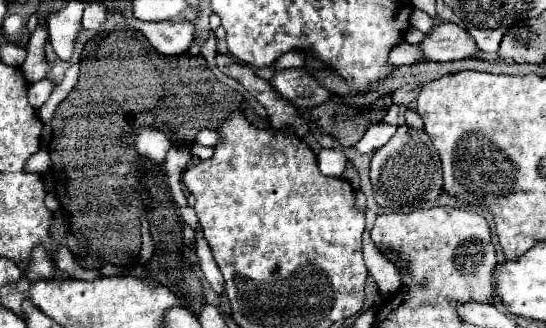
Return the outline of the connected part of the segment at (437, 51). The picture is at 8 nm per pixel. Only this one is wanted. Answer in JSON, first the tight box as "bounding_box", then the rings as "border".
{"bounding_box":[418,21,478,61],"border":[[[446,21],[434,23],[430,33],[426,33],[424,39],[418,43],[418,49],[422,51],[426,61],[466,59],[478,51],[464,29]]]}

